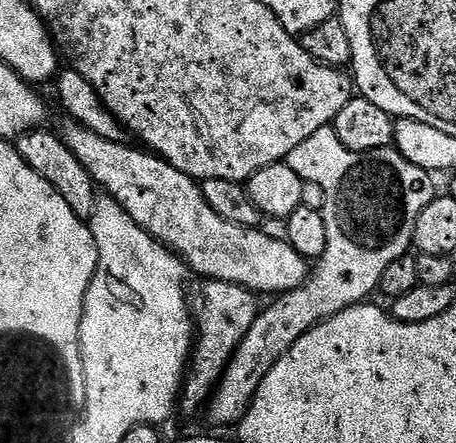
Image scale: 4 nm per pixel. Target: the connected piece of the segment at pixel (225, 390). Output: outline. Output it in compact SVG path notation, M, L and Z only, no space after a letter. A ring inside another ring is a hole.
M331 126L315 130L315 134L307 138L307 142L299 142L299 146L291 150L287 163L306 185L318 184L325 195L325 201L319 204L319 211L323 222L327 222L327 250L321 259L316 261L304 284L290 292L280 293L274 299L277 301L266 312L265 309L258 311L251 330L247 330L243 342L229 360L229 365L225 367L225 373L221 375L221 380L214 388L207 405L207 413L209 412L210 418L217 424L240 425L247 410L253 405L263 378L267 378L279 358L287 354L287 350L291 350L291 346L295 346L299 338L306 336L313 327L327 318L368 301L372 297L369 295L380 289L383 270L387 270L387 266L391 266L395 258L406 255L413 248L415 222L435 195L434 177L419 166L407 162L407 158L403 158L403 154L399 154L396 147L370 152L347 150L347 146L339 142L339 134L335 134Z

